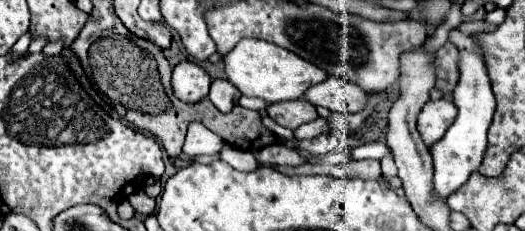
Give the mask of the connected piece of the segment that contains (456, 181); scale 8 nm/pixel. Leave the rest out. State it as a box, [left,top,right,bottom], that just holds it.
[431,29,496,201]

